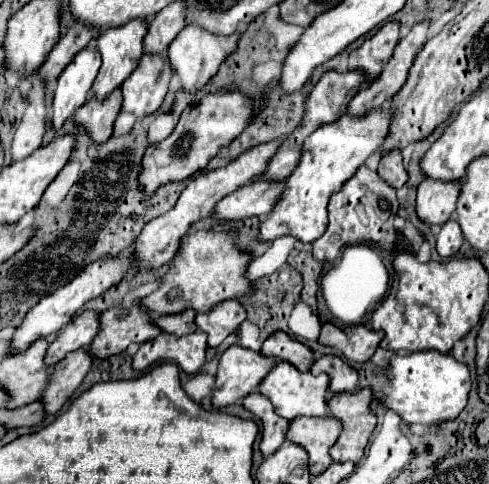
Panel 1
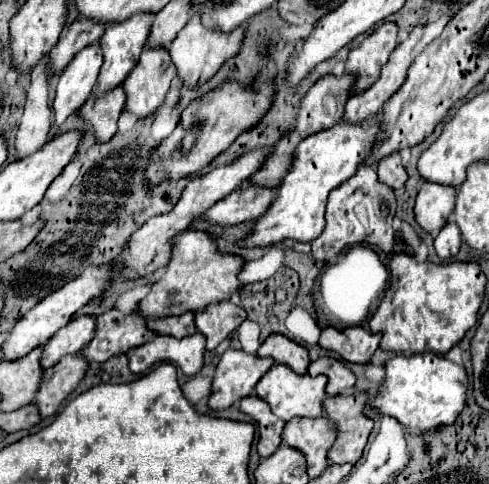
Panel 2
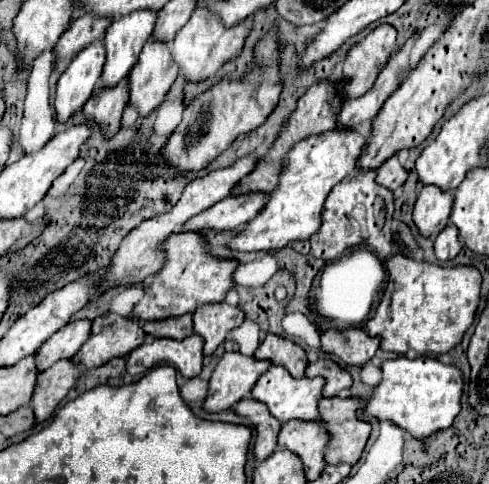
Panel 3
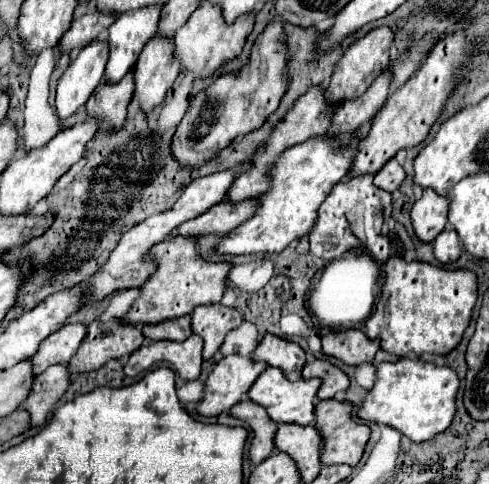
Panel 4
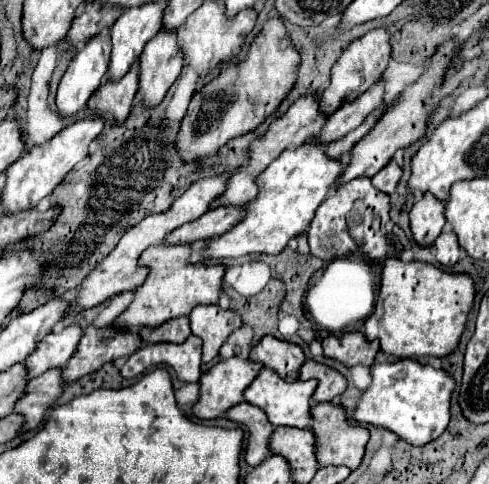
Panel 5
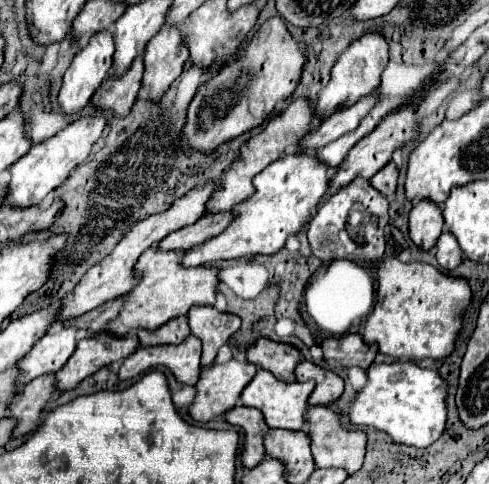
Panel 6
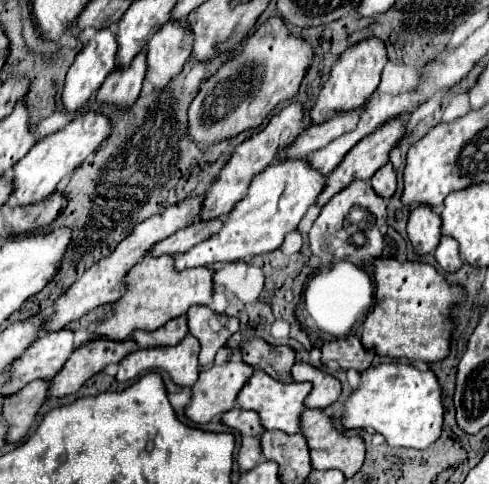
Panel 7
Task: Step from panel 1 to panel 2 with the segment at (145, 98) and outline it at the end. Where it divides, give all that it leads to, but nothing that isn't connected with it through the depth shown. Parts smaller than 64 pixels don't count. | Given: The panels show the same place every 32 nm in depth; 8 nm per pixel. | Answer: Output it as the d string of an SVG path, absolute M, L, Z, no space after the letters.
M144 46L136 68L124 82L126 108L134 114L150 116L162 102L176 76L176 66L170 60L168 48Z

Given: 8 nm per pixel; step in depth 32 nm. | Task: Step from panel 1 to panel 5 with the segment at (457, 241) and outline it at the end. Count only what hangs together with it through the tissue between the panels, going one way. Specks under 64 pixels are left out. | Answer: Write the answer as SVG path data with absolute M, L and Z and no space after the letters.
M444 230L436 242L434 242L434 252L436 252L436 260L442 266L454 266L460 260L460 246L456 240L456 234L452 230Z

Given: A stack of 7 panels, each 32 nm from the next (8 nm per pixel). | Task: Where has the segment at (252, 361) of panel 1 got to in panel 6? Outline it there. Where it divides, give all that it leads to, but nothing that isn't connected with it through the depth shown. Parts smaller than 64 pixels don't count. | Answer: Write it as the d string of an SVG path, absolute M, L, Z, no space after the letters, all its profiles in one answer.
M228 360L226 364L214 364L210 368L204 368L200 372L200 380L194 386L196 388L196 398L194 398L192 406L188 408L188 414L196 422L208 422L216 416L222 416L224 412L228 412L230 408L234 408L240 402L240 392L244 390L248 380L252 380L256 370L258 368L254 364L238 362L238 360Z

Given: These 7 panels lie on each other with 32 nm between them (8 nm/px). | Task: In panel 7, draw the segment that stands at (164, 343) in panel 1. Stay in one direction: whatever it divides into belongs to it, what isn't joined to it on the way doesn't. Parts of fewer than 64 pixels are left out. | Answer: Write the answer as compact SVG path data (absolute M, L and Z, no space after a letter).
M186 336L176 346L164 348L144 348L130 352L118 366L116 380L126 382L142 374L144 370L164 370L182 388L194 386L198 380L198 352L200 342L194 336Z

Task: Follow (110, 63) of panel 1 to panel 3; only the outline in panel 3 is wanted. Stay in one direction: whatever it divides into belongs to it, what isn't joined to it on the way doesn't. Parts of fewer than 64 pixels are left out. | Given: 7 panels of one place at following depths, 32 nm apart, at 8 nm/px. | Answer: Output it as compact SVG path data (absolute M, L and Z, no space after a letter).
M136 10L128 16L114 20L106 32L106 64L100 78L100 86L116 86L128 76L138 60L138 54L146 40L154 32L158 10Z

